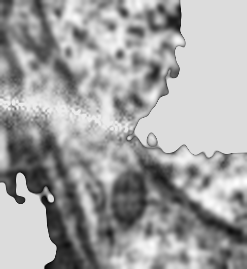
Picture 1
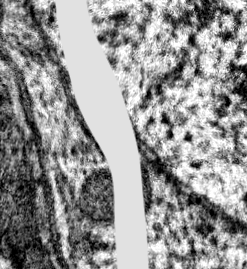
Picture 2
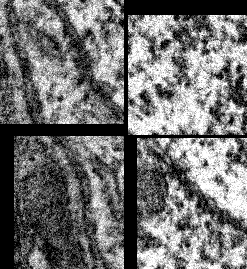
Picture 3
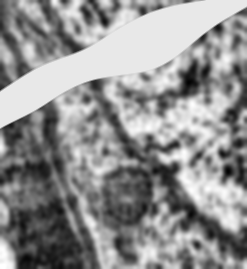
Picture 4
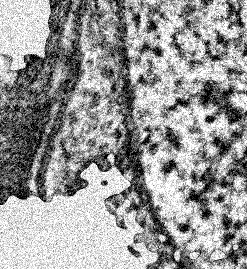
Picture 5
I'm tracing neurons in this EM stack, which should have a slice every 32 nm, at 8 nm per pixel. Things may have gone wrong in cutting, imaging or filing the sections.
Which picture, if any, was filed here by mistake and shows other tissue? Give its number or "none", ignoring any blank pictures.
none

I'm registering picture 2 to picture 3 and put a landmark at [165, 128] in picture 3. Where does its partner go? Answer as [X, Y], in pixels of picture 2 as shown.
[164, 114]

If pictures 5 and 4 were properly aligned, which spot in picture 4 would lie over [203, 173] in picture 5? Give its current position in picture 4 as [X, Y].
[229, 147]

